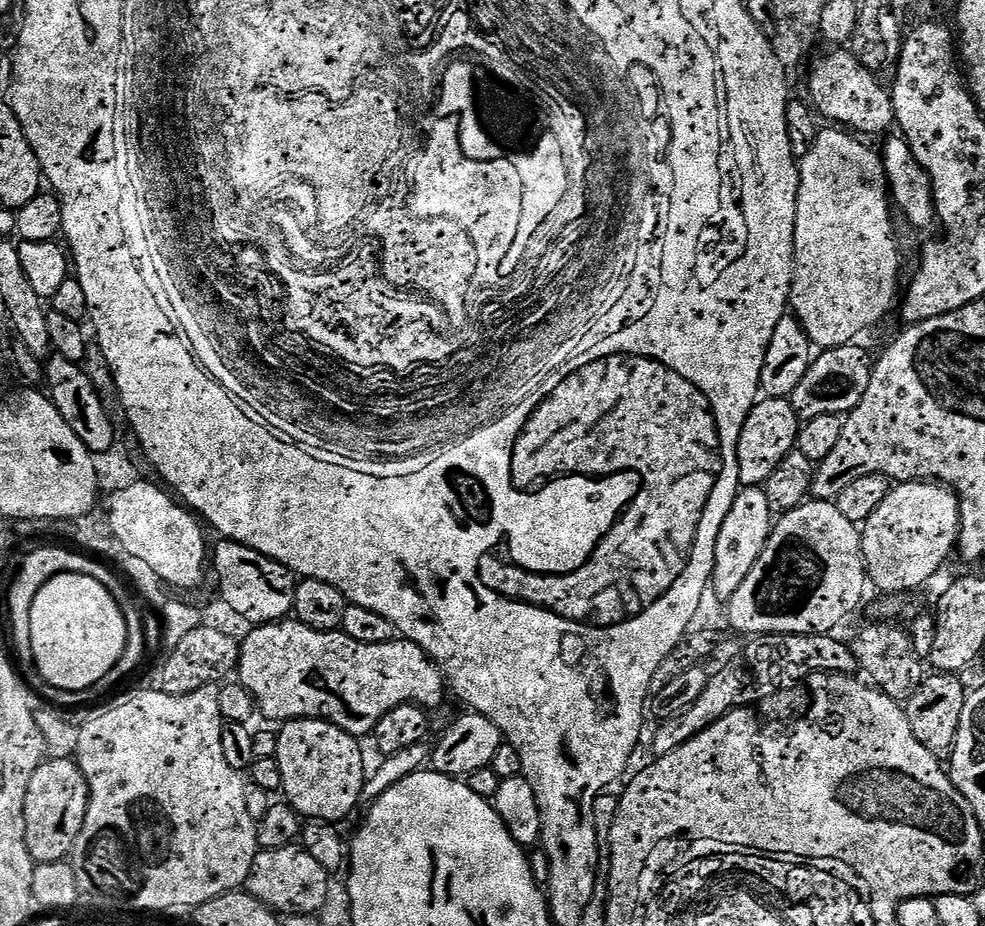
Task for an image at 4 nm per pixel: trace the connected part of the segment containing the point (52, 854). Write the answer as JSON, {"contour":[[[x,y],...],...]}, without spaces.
{"contour":[[[48,758],[38,766],[26,790],[24,810],[25,844],[37,865],[63,861],[75,849],[78,834],[89,823],[88,808],[88,783],[75,759]]]}

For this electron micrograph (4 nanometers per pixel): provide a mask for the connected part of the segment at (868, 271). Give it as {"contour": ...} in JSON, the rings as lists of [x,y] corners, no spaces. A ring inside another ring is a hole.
{"contour":[[[828,126],[825,132],[816,132],[816,141],[812,148],[799,161],[800,185],[798,186],[798,202],[796,203],[796,217],[794,218],[794,250],[796,256],[792,259],[792,298],[791,311],[800,325],[806,330],[808,339],[817,349],[837,348],[843,344],[853,343],[859,332],[872,328],[892,308],[892,299],[896,296],[896,279],[900,276],[900,256],[896,253],[896,240],[892,237],[892,220],[888,217],[888,204],[890,205],[890,189],[888,178],[884,174],[884,162],[879,155],[876,156],[851,131],[841,130],[836,126]]]}

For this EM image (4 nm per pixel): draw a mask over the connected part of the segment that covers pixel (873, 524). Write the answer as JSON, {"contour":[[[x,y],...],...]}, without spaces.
{"contour":[[[909,480],[893,487],[870,518],[862,525],[860,545],[864,551],[866,576],[881,588],[884,594],[900,594],[896,592],[912,592],[920,588],[944,563],[948,555],[953,555],[960,535],[960,502],[951,488],[939,482]]]}

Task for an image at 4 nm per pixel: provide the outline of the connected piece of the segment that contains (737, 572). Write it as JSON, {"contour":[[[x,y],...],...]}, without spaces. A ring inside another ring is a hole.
{"contour":[[[744,486],[736,493],[734,504],[718,530],[718,542],[714,546],[714,570],[710,581],[711,591],[727,602],[742,584],[742,578],[750,574],[750,566],[758,562],[758,554],[766,546],[768,536],[772,532],[774,513],[770,510],[770,502],[766,502],[763,487]]]}

